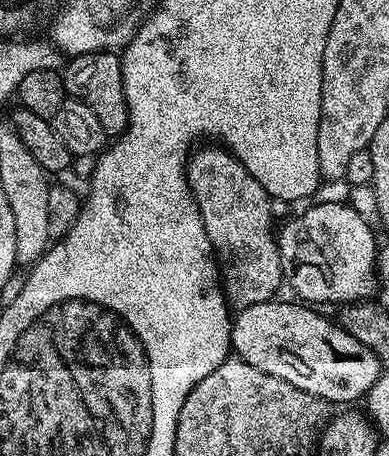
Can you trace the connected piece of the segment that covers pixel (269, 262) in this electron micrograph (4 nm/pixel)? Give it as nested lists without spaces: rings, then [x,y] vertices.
[[[212,147],[216,149],[200,149],[197,148],[195,152],[188,158],[188,186],[190,191],[194,195],[196,205],[200,208],[200,214],[202,215],[202,223],[206,227],[206,235],[210,239],[212,244],[212,253],[214,254],[220,271],[220,280],[222,282],[222,288],[224,290],[225,297],[228,298],[229,306],[233,310],[239,311],[246,307],[254,307],[254,303],[266,303],[273,300],[277,296],[276,293],[280,289],[280,281],[285,280],[284,268],[280,262],[280,249],[276,245],[277,234],[274,232],[274,225],[272,229],[272,205],[274,206],[273,198],[269,197],[266,190],[262,187],[262,183],[258,183],[258,179],[254,179],[254,175],[250,175],[250,171],[246,171],[246,167],[242,167],[240,160],[235,157],[234,154],[228,152],[223,147]]]

